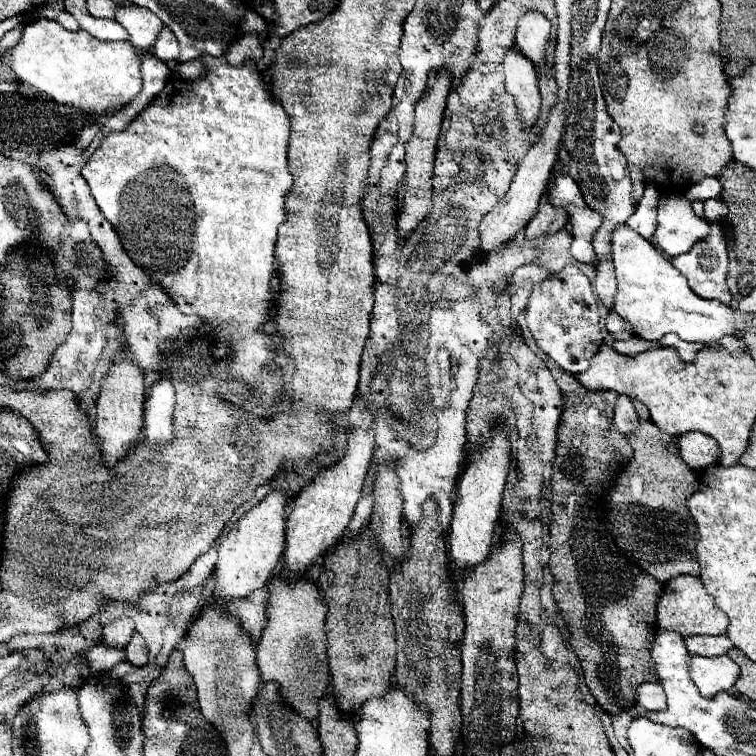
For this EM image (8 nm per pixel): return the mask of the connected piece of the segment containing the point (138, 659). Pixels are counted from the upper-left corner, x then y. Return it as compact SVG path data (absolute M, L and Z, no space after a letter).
M133 634L127 650L127 660L133 664L133 666L145 666L147 660L149 660L149 654L147 654L147 646L145 646L145 640L141 638L141 634Z

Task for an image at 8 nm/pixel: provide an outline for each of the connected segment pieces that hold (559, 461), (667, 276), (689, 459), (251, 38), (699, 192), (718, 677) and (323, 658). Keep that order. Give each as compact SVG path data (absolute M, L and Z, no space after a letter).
M549 360L549 370L557 386L563 392L565 404L563 414L557 426L557 448L553 460L551 476L551 520L549 520L549 568L553 574L553 598L563 616L563 622L569 630L569 644L579 658L585 684L595 696L597 704L609 714L621 714L633 706L633 690L641 682L657 682L655 664L651 660L651 642L657 634L657 622L653 618L655 602L661 594L661 582L649 578L639 566L629 566L627 558L619 554L613 538L605 532L603 506L609 488L617 474L631 460L633 450L627 442L627 436L619 434L613 426L613 408L617 394L615 392L591 392L583 388L577 378L561 370L553 360Z
M621 226L613 234L613 264L617 274L617 292L613 298L613 310L631 326L633 334L657 342L665 334L675 332L687 342L701 342L705 346L719 344L723 336L741 336L741 326L751 318L739 314L739 310L725 306L715 300L705 300L697 296L685 276L663 258L649 240L641 238L629 226Z
M687 432L679 436L679 454L693 470L701 470L713 462L719 462L721 458L715 438L709 438L701 432Z
M247 34L243 38L239 38L229 50L227 50L227 62L231 66L241 66L243 62L259 62L263 56L263 48L261 48L261 40L265 38L265 34Z
M705 178L699 184L691 184L691 188L685 194L691 202L693 200L709 200L709 198L719 198L721 196L721 184L715 182L715 178Z
M727 654L713 658L691 656L689 674L693 676L693 682L699 692L705 698L713 698L719 692L727 692L735 686L739 678L739 666Z
M281 574L271 582L269 606L267 606L267 628L257 646L257 666L261 672L261 682L277 682L281 698L293 708L299 716L313 722L319 716L319 700L329 690L329 668L327 668L327 640L325 640L325 602L321 602L321 592L317 586L305 578L305 582L293 582L293 586L285 586L281 582Z

